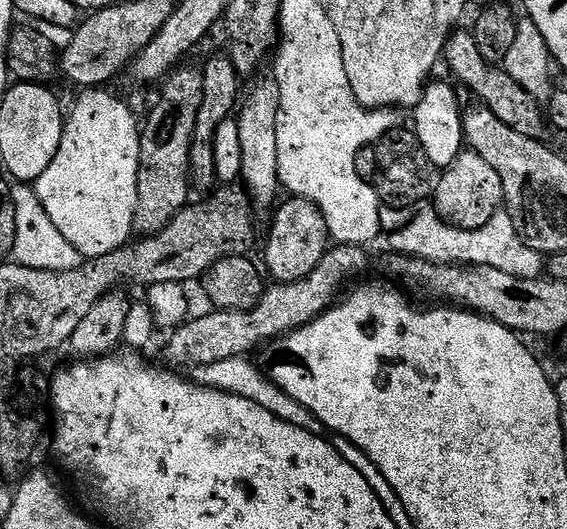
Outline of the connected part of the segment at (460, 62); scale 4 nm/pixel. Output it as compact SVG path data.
M453 29L448 36L448 43L444 46L442 55L443 65L448 65L448 70L457 78L455 81L461 87L465 86L473 94L479 105L490 108L506 128L514 128L514 132L522 132L522 136L530 136L537 140L543 139L544 126L546 128L546 114L541 103L528 95L512 76L499 65L487 62L475 44L475 36L471 29Z

